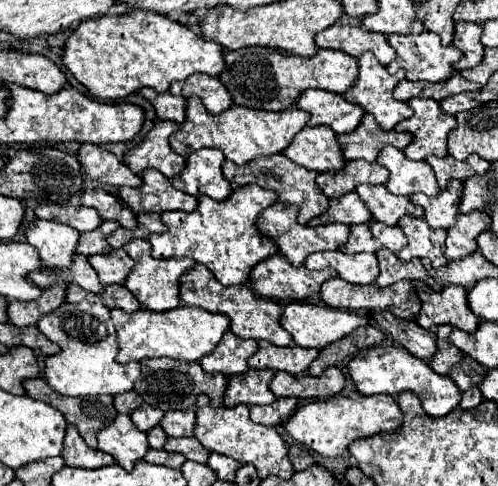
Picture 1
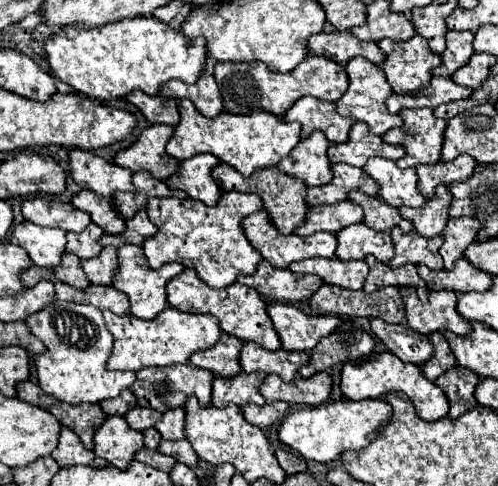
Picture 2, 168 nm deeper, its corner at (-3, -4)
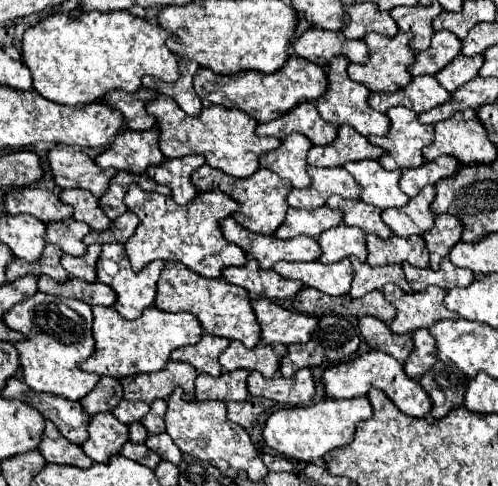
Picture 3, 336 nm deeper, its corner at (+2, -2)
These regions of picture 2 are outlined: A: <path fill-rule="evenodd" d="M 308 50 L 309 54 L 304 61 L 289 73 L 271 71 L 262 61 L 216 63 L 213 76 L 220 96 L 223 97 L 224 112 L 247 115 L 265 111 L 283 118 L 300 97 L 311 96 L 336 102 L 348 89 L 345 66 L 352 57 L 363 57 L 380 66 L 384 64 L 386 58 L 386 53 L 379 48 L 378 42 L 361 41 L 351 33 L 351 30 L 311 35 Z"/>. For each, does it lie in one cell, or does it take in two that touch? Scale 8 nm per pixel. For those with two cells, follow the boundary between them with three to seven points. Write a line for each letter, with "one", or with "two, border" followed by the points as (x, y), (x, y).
A: two, border (309, 54), (327, 56), (344, 66)

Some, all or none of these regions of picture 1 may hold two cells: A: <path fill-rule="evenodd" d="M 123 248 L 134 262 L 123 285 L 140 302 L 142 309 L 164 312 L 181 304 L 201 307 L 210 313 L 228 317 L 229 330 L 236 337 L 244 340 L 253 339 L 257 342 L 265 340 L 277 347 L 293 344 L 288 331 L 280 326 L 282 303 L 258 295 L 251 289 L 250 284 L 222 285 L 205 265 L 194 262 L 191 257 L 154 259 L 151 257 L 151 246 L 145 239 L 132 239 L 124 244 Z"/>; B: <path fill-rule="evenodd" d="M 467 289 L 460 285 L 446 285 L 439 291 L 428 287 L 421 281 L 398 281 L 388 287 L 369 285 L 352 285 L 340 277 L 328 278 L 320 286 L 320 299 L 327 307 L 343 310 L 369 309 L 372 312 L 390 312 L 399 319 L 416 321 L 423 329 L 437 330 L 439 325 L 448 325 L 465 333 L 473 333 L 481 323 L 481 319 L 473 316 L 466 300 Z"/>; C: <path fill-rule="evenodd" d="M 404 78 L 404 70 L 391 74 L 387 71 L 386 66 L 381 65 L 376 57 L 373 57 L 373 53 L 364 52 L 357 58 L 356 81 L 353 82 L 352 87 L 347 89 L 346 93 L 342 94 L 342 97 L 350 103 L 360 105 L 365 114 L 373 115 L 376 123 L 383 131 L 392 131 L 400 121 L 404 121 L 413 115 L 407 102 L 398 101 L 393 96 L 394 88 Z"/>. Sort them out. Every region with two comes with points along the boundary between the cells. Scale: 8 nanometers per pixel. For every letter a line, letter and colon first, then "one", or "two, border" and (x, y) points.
A: two, border (195, 262), (179, 277), (178, 296), (181, 303)
B: two, border (412, 282), (411, 285), (420, 304), (413, 319)
C: one

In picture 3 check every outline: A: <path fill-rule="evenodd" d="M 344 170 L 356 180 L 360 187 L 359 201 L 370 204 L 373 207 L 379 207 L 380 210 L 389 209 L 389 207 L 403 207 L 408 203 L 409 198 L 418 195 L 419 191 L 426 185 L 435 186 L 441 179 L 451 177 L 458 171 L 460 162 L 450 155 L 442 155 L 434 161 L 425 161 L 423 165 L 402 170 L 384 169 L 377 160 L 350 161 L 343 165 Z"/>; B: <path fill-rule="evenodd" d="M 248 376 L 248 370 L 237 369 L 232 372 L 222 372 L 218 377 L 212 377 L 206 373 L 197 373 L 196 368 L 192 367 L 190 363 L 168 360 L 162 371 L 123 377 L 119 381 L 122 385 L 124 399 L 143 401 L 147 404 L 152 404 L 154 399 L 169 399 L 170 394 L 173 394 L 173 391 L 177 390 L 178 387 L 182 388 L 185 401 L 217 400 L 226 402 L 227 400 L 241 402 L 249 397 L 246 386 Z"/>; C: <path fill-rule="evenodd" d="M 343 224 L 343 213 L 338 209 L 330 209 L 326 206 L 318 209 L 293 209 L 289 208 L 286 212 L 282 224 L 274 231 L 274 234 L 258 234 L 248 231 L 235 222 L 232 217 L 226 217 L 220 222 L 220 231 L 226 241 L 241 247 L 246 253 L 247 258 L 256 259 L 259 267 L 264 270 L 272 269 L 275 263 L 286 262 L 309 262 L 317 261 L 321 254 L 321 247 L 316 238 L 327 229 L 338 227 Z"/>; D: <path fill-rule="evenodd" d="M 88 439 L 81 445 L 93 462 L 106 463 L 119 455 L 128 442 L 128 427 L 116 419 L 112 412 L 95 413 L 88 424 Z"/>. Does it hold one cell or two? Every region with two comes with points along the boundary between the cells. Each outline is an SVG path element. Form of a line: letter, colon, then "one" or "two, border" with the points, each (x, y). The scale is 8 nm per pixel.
A: two, border (401, 170), (398, 187), (408, 198)
B: two, border (199, 373), (194, 380), (195, 399)
C: two, border (273, 234), (282, 239), (298, 235), (315, 238)
D: one

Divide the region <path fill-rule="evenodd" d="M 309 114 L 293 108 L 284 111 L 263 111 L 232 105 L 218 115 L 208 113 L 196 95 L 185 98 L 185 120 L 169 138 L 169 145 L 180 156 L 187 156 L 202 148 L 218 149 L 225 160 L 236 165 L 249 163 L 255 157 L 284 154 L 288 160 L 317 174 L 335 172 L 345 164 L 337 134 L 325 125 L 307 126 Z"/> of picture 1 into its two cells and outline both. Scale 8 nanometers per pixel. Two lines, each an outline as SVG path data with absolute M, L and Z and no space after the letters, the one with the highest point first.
M196 95L185 98L185 120L169 138L169 145L180 156L187 156L202 148L218 149L225 160L236 165L249 163L255 157L282 154L300 130L307 126L309 114L293 108L284 111L263 111L232 105L218 115L208 113Z
M325 125L304 127L282 154L293 163L317 174L339 171L345 164L337 134Z

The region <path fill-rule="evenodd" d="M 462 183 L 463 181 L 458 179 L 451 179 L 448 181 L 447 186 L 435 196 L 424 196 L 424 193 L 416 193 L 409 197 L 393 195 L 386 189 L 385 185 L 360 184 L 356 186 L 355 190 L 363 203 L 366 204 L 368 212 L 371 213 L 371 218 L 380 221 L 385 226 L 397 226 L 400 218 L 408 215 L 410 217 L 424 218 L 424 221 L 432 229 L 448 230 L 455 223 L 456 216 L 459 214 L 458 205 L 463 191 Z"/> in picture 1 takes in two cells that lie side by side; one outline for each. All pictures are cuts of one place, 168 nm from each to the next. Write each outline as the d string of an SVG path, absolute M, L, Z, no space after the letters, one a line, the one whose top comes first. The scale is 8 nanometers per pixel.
M451 179L447 186L435 196L416 193L408 197L411 204L419 205L424 211L424 221L432 229L450 229L458 216L458 205L463 191L463 181Z
M360 184L355 190L366 204L371 218L385 226L397 226L400 218L406 215L416 218L424 217L424 211L419 205L411 204L408 197L393 195L385 185Z

